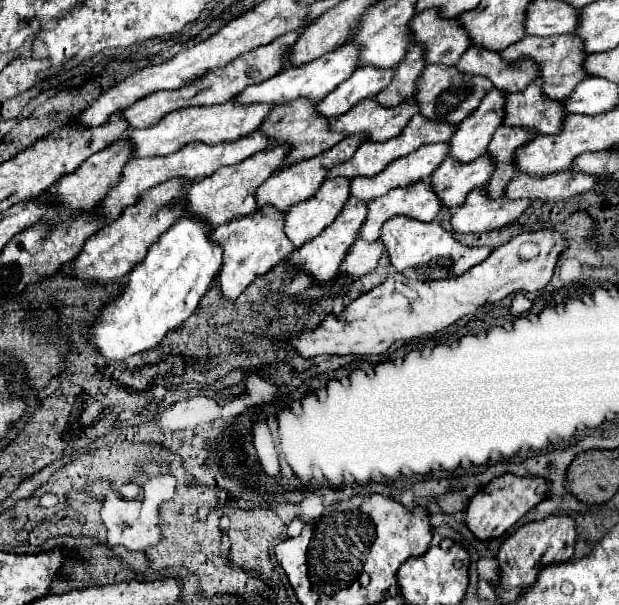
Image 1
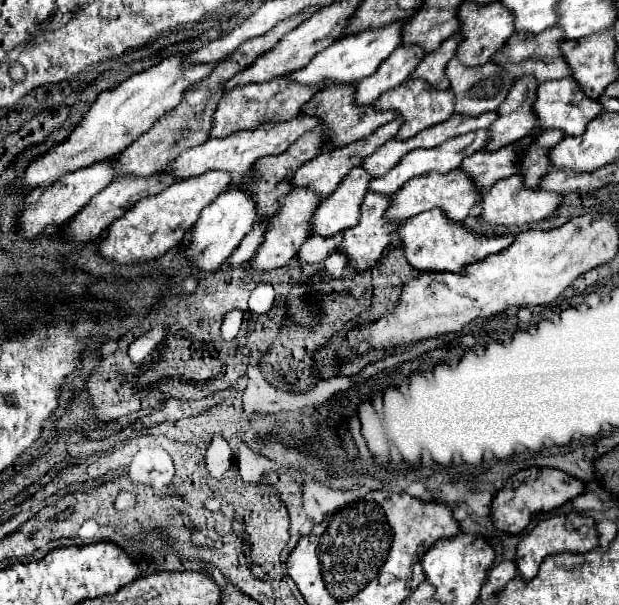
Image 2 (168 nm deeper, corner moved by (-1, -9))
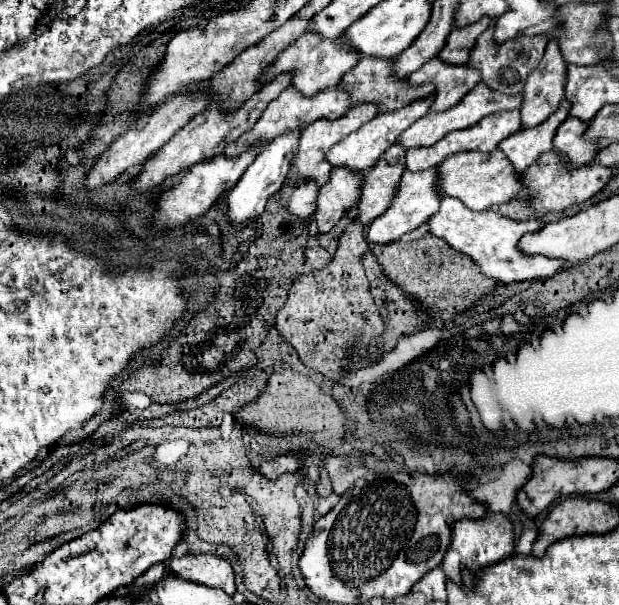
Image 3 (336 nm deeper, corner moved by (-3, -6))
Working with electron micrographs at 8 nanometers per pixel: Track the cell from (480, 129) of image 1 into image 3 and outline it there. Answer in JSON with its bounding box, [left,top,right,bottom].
[521,42,567,128]

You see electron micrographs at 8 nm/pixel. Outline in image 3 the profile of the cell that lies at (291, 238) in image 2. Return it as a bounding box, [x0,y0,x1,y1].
[313,168,363,232]

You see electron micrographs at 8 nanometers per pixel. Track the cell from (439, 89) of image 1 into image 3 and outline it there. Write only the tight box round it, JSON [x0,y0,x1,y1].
[467,26,547,94]

